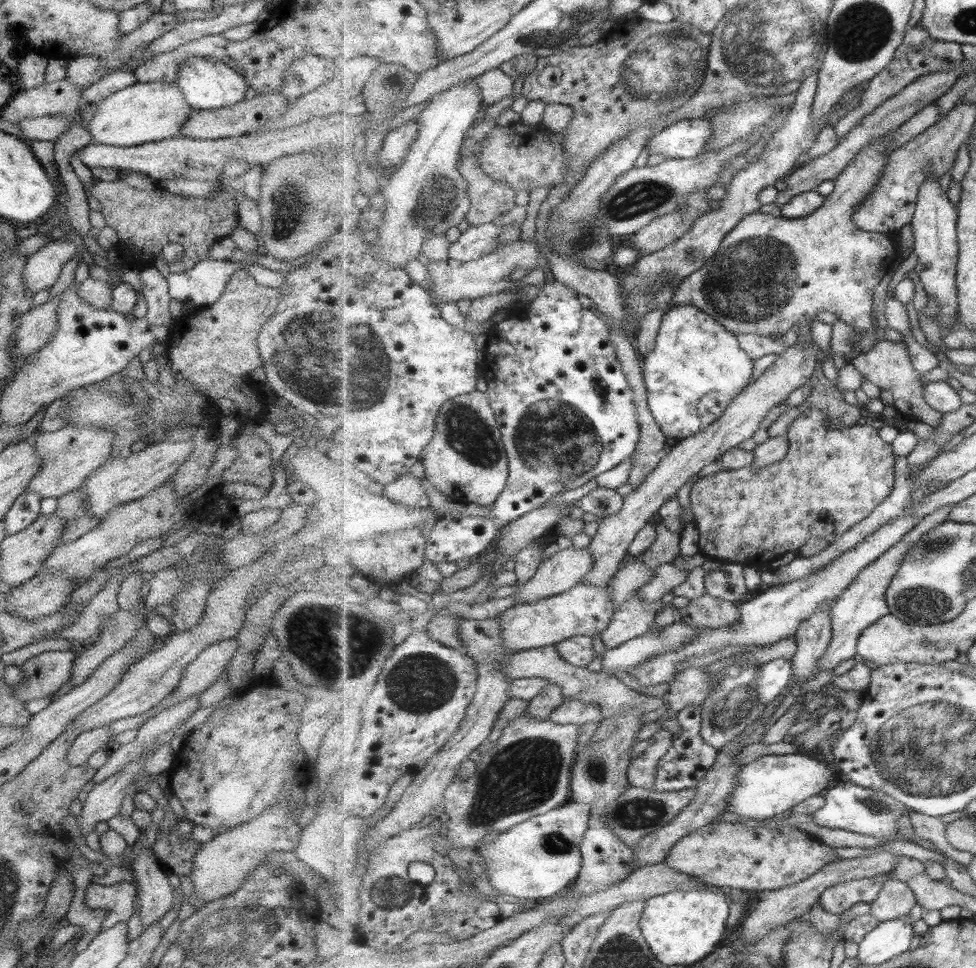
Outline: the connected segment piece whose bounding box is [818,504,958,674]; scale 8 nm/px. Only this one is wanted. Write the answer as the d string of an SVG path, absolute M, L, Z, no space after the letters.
M948 504L944 508L930 514L928 518L921 519L917 528L914 529L900 544L890 549L880 560L868 566L864 572L855 580L855 584L850 585L842 597L838 598L838 602L832 608L833 619L833 641L828 649L828 653L822 657L820 665L818 665L818 674L826 672L826 670L836 670L838 666L842 666L846 660L852 660L856 654L859 654L860 637L870 626L877 624L882 618L889 616L891 613L890 604L888 602L888 589L894 581L894 577L898 575L900 567L908 557L908 551L922 540L926 533L930 533L932 529L950 520L950 513L956 509L958 504Z

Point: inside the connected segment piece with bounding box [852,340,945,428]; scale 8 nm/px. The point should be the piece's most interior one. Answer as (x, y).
(889, 366)

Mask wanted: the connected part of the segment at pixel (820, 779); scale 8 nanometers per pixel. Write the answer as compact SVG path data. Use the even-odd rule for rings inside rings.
M796 752L786 755L766 755L740 769L736 779L736 791L730 795L727 812L744 818L776 820L780 814L788 813L798 804L812 796L826 794L843 778L823 758Z

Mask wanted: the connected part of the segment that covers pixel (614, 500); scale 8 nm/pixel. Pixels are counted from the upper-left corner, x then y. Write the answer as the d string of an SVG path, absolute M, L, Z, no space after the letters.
M598 488L586 495L579 505L584 511L597 515L599 519L622 512L626 497L618 490Z

